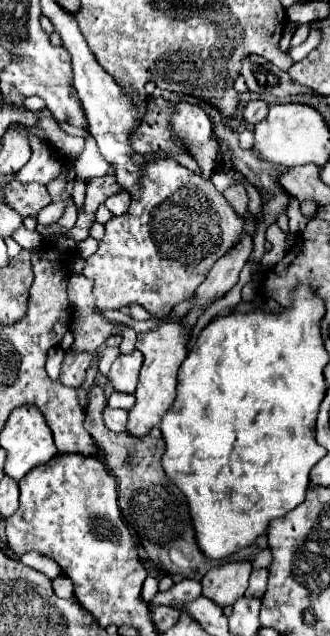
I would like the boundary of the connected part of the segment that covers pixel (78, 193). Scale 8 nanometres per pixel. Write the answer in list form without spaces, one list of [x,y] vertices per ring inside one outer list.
[[[75,180],[75,188],[73,188],[72,191],[72,199],[74,200],[79,210],[83,210],[83,203],[85,200],[85,190],[87,190],[85,182],[81,182],[81,180]]]

